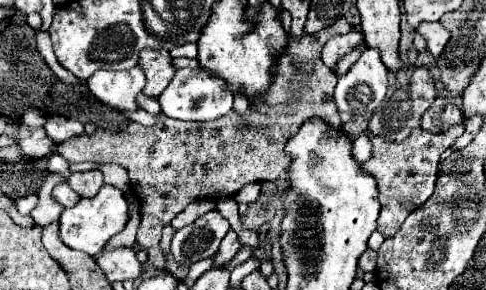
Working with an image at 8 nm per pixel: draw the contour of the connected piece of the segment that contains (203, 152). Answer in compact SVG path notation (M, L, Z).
M343 17L335 21L335 25L319 31L319 33L303 33L301 39L289 37L289 43L283 51L283 55L277 59L275 67L271 69L271 81L269 89L263 93L263 101L267 103L267 111L261 113L259 109L247 109L245 113L231 111L225 117L219 117L215 121L207 123L193 123L193 121L179 121L171 119L163 113L157 115L155 125L143 127L135 121L129 121L129 125L121 131L109 131L109 129L97 129L95 133L79 135L73 139L67 139L55 147L55 151L65 157L67 161L81 163L81 161L95 161L95 163L117 163L127 169L131 187L139 199L141 205L141 225L137 231L137 245L147 251L149 263L153 263L159 269L165 269L165 257L161 253L159 241L161 241L161 229L171 223L171 219L181 213L189 203L195 199L213 199L213 197L231 197L235 195L243 185L253 181L277 181L289 173L291 157L285 153L285 143L299 131L299 127L313 117L323 119L329 127L335 131L341 129L341 119L337 113L337 105L333 101L333 89L335 89L335 73L328 68L321 59L323 43L329 37L343 35L351 31L351 23L347 23Z

